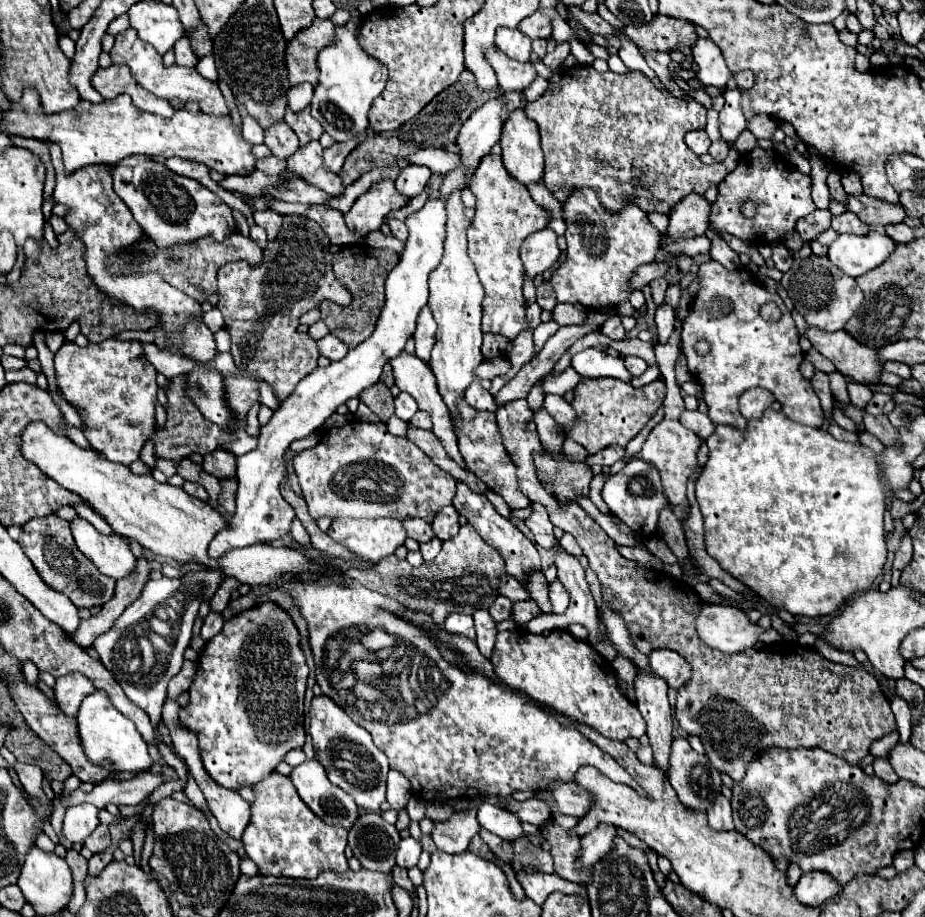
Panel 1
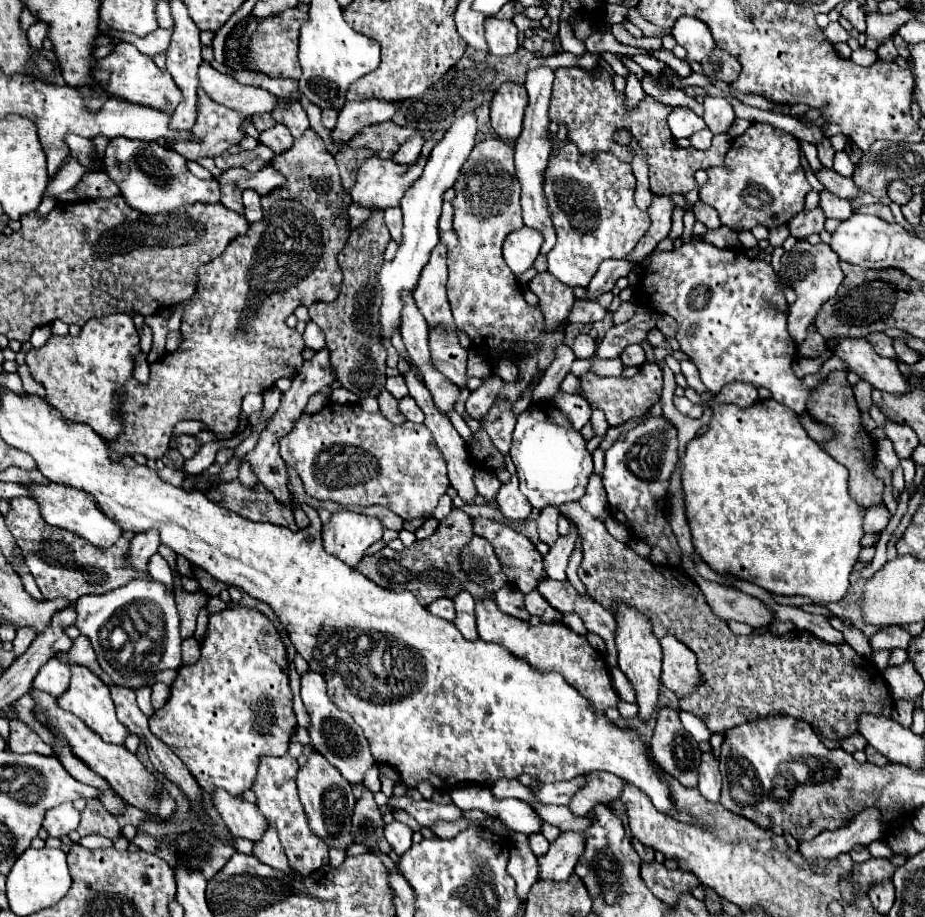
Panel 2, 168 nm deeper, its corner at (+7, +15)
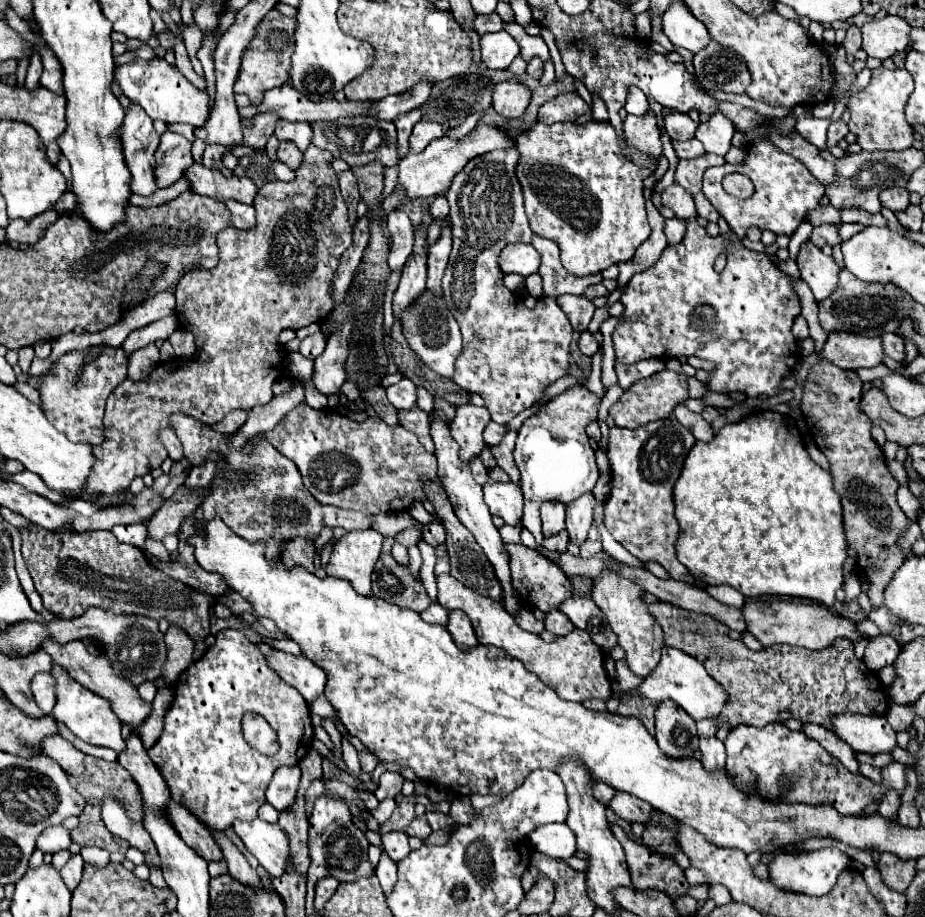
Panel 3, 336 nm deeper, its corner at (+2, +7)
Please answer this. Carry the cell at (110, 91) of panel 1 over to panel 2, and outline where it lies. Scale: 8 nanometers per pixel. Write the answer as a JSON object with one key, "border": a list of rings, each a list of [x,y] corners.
{"border":[[[119,43],[109,57],[99,59],[99,67],[111,71],[111,79],[107,83],[107,91],[111,95],[119,95],[139,105],[151,105],[151,109],[163,109],[163,113],[173,113],[179,101],[183,101],[183,93],[175,85],[173,77],[167,71],[159,69],[149,55],[143,55],[131,43]]]}

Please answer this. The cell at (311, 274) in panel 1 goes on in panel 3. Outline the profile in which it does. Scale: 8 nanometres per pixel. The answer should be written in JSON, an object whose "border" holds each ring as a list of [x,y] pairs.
{"border":[[[310,145],[304,151],[302,165],[296,169],[296,179],[262,185],[254,209],[258,213],[254,229],[224,229],[220,237],[216,237],[220,249],[216,269],[190,271],[176,285],[176,317],[182,321],[182,329],[194,333],[198,353],[208,355],[208,359],[200,361],[198,357],[190,357],[160,363],[144,381],[126,379],[110,393],[104,415],[106,441],[94,447],[96,465],[88,477],[90,493],[116,493],[130,485],[134,477],[142,477],[160,467],[168,453],[160,443],[158,433],[160,429],[170,427],[172,413],[186,413],[206,425],[214,425],[230,411],[250,411],[256,405],[266,405],[274,397],[272,385],[284,369],[284,347],[278,341],[278,335],[284,329],[300,329],[324,321],[332,311],[334,299],[330,287],[334,271],[340,265],[344,251],[352,245],[354,233],[354,225],[348,219],[348,207],[340,195],[336,171],[332,169],[332,153]]]}

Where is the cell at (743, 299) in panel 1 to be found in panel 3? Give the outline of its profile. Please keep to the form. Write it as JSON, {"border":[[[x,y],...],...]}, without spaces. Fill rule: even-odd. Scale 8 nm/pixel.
{"border":[[[678,185],[664,189],[662,201],[676,213],[676,217],[688,221],[686,237],[678,245],[668,245],[668,249],[664,249],[660,259],[650,269],[636,273],[628,281],[626,291],[620,299],[626,309],[622,315],[624,321],[614,331],[616,361],[636,363],[648,357],[680,358],[680,355],[684,357],[696,355],[700,359],[714,363],[714,369],[708,371],[706,383],[708,391],[714,393],[740,391],[748,397],[758,397],[762,393],[766,395],[782,393],[784,377],[790,375],[794,365],[798,363],[798,349],[796,339],[792,335],[792,323],[794,317],[800,315],[800,303],[798,295],[794,293],[788,281],[788,275],[774,267],[774,263],[770,263],[764,253],[754,253],[746,249],[734,233],[730,233],[732,241],[730,245],[724,243],[722,235],[718,237],[706,235],[706,229],[696,223],[692,195],[680,189]],[[720,253],[728,255],[728,263],[722,271],[714,271],[714,261]],[[728,303],[732,303],[732,331],[728,319]]]}

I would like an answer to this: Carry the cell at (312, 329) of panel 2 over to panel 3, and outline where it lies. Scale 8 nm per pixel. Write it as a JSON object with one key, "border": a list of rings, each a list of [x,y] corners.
{"border":[[[316,333],[316,335],[310,335],[306,337],[302,343],[300,343],[300,353],[308,359],[316,359],[326,347],[326,335],[324,333]]]}

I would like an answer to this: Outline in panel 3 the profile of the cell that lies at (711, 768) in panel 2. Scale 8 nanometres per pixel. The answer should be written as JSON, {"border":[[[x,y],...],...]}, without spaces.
{"border":[[[702,737],[700,739],[700,751],[702,751],[702,765],[706,771],[722,771],[726,761],[726,749],[724,743],[716,737]]]}

